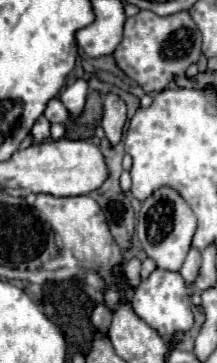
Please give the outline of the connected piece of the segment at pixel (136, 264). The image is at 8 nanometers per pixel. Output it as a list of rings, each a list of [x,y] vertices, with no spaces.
[[[132,258],[126,262],[126,276],[130,286],[138,286],[140,284],[140,260]]]

